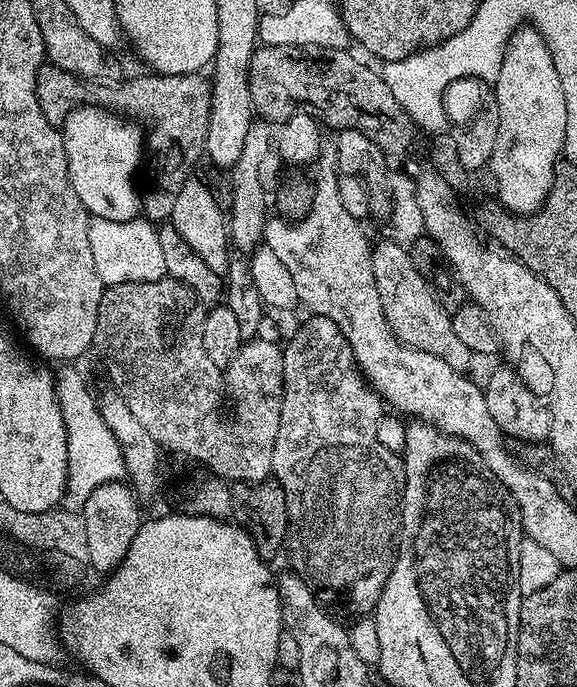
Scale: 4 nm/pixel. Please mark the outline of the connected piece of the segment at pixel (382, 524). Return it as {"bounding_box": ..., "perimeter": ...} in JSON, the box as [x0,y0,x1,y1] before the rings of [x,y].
{"bounding_box":[271,314,404,614],"perimeter":[[[315,314],[309,315],[307,318],[309,320],[289,338],[288,345],[285,343],[282,348],[284,353],[284,397],[281,402],[281,416],[278,418],[278,432],[274,441],[272,460],[271,475],[276,483],[282,486],[282,490],[286,494],[286,510],[288,511],[286,556],[288,552],[288,560],[292,563],[293,573],[298,574],[308,583],[310,590],[321,604],[325,606],[337,604],[338,607],[345,608],[348,612],[368,614],[375,609],[378,598],[392,573],[392,566],[396,562],[400,530],[400,505],[404,498],[404,462],[397,453],[382,446],[378,431],[378,425],[382,420],[380,395],[360,375],[360,369],[356,367],[356,359],[350,350],[350,342],[346,342],[342,330],[338,330],[338,326],[334,326],[334,322],[330,322],[330,318],[322,318]]]}

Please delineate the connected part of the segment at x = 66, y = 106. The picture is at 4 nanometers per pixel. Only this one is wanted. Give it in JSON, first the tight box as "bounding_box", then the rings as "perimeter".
{"bounding_box":[36,63,212,222],"perimeter":[[[43,63],[38,70],[36,75],[36,93],[38,94],[38,106],[42,110],[42,114],[46,118],[46,122],[50,122],[53,126],[58,129],[63,129],[66,118],[75,108],[82,108],[85,106],[110,106],[111,111],[117,114],[123,114],[125,117],[132,118],[132,115],[136,116],[149,116],[152,119],[152,133],[149,131],[146,136],[146,148],[150,153],[152,151],[152,185],[148,188],[148,193],[145,191],[142,196],[142,212],[148,220],[152,222],[168,222],[171,221],[172,211],[174,210],[174,202],[178,198],[181,186],[190,179],[193,175],[192,167],[199,162],[200,156],[205,155],[204,143],[208,137],[208,123],[210,122],[210,114],[212,113],[212,81],[211,79],[205,78],[203,80],[203,75],[193,74],[190,76],[161,76],[159,74],[152,75],[148,74],[148,77],[140,76],[137,80],[124,80],[120,84],[120,88],[96,88],[100,86],[90,86],[89,81],[70,74],[66,70],[54,67],[53,64]]]}

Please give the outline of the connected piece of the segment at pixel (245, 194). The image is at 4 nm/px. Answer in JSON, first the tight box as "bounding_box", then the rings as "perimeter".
{"bounding_box":[227,122,274,254],"perimeter":[[[253,122],[246,134],[246,142],[242,146],[242,154],[238,154],[238,162],[234,162],[230,169],[231,186],[233,188],[233,208],[227,221],[230,244],[237,253],[251,254],[261,247],[264,238],[264,221],[270,216],[270,200],[264,197],[266,186],[260,177],[262,158],[270,155],[274,144],[273,129],[264,122]]]}

